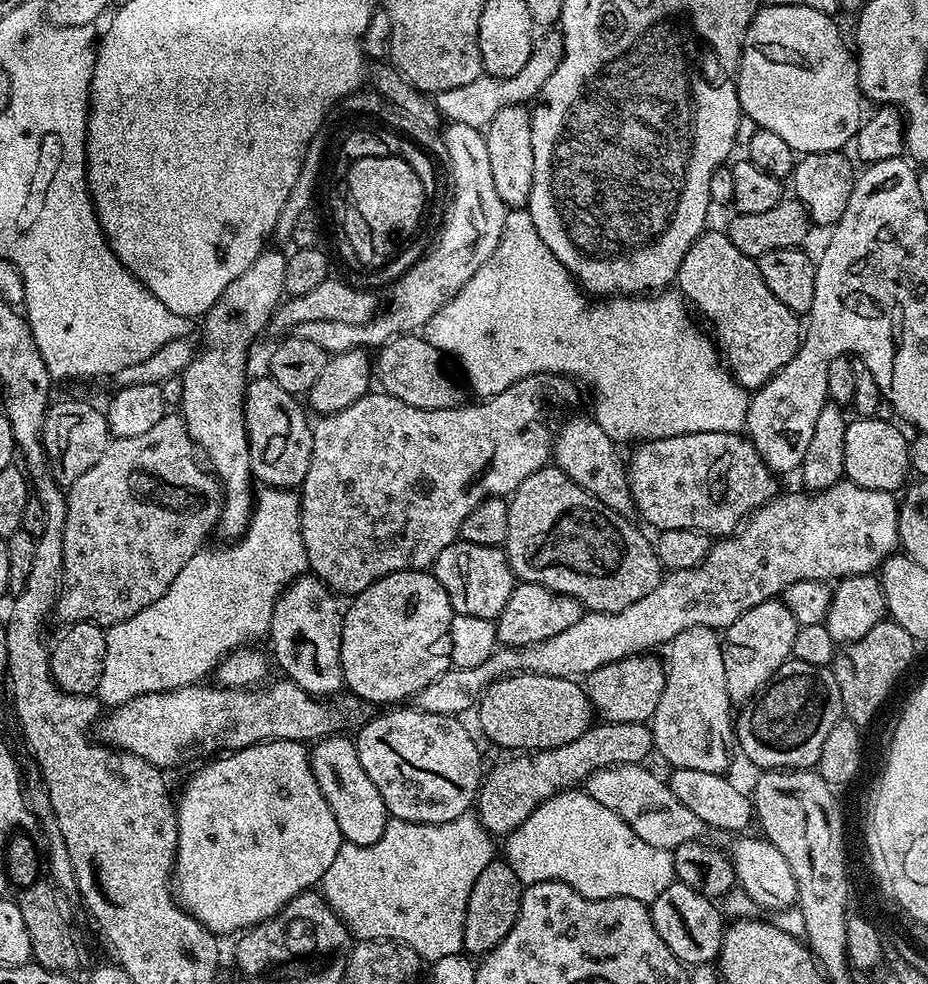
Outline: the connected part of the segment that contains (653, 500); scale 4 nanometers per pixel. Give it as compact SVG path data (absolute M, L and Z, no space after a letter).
M699 432L698 434L682 434L681 436L671 436L661 440L649 440L641 443L640 448L632 456L632 461L627 461L628 485L632 491L632 497L636 503L636 510L639 519L644 519L646 523L653 524L656 530L694 530L695 532L705 532L709 538L723 538L731 536L745 523L746 517L755 512L763 504L773 500L778 494L776 488L777 477L766 466L766 462L758 454L758 450L752 445L747 435L738 432Z

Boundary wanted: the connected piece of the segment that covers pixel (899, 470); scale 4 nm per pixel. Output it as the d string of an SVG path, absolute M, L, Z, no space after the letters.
M852 418L845 426L844 475L852 483L866 490L895 493L905 487L904 479L910 476L908 462L909 437L903 436L888 420L881 418Z

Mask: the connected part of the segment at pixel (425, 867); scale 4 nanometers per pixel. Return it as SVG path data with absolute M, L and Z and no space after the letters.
M465 814L454 818L450 822L441 824L419 824L418 822L406 822L395 818L389 819L386 830L382 830L382 838L370 846L358 846L357 844L341 843L338 854L334 854L334 862L330 862L330 870L326 870L322 881L322 895L328 905L331 906L338 919L348 927L349 933L357 941L361 940L394 940L397 944L408 944L410 950L418 953L421 961L431 962L438 958L450 958L450 954L464 952L464 923L466 922L466 902L470 902L470 890L474 890L474 882L486 866L497 855L498 848L494 845L492 833L486 831L481 824L479 816Z

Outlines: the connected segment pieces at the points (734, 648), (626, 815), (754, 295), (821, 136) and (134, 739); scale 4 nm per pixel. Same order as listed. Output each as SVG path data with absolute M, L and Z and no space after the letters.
M783 599L767 600L742 614L723 633L726 685L733 705L744 706L763 692L777 670L792 656L797 622Z
M643 763L613 764L611 768L603 768L588 777L582 785L583 791L594 798L594 802L602 802L606 810L614 810L614 814L621 816L630 830L634 830L634 834L650 846L674 850L684 842L701 839L705 835L706 825L700 821L698 814L694 814L694 810L686 810L671 787L644 767L648 766Z
M727 231L701 232L686 254L675 283L680 284L679 295L716 327L714 340L722 353L722 359L736 383L741 384L746 390L764 387L768 379L778 374L778 370L782 370L782 366L786 366L786 362L790 362L800 348L801 317L786 306L782 306L782 302L778 302L778 298L770 294L770 286L766 286L762 278L759 263L753 257L742 254L742 250L738 250L734 242L730 242Z
M773 3L771 6L761 7L752 20L752 26L748 31L748 38L744 46L744 53L740 56L740 74L737 81L737 88L740 94L740 111L745 117L748 116L756 123L757 129L765 128L774 134L779 134L798 154L809 152L838 152L848 147L855 141L856 134L860 130L862 115L860 116L860 65L856 62L856 57L844 45L844 36L840 33L838 25L832 21L833 17L822 10L810 10L808 6L778 6Z
M280 678L277 684L269 683L264 687L250 688L211 688L208 682L189 684L187 688L176 688L172 692L151 692L142 694L125 704L119 704L103 717L104 732L112 747L121 748L123 752L138 754L155 768L169 770L184 756L187 748L195 744L221 744L221 749L235 750L251 744L263 744L266 740L298 740L315 742L326 736L343 733L344 728L358 730L374 715L373 705L351 694L341 695L329 702L327 699L311 696L302 690L293 680Z

